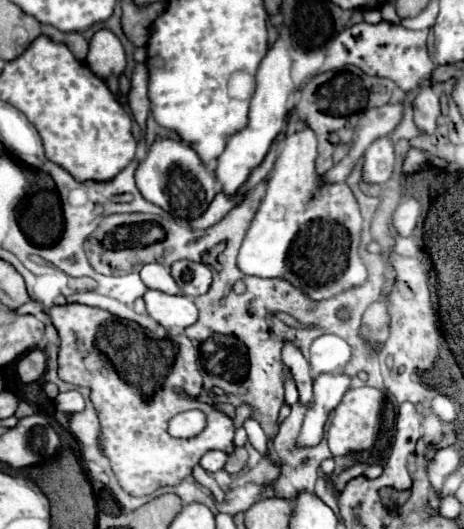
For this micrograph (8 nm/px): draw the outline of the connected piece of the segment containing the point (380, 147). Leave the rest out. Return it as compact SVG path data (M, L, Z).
M388 137L376 139L364 153L362 179L370 185L386 183L396 171L396 149L394 149L394 145L406 145L402 141L408 141L408 145L410 145L410 140L390 141Z

